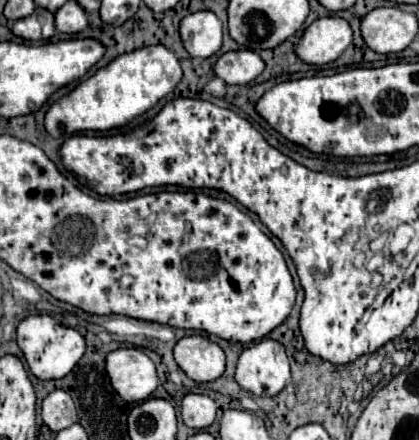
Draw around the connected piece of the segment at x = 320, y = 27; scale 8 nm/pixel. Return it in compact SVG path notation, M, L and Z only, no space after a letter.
M321 17L313 21L299 45L297 55L311 65L325 65L335 61L353 41L353 29L347 19L341 17Z

